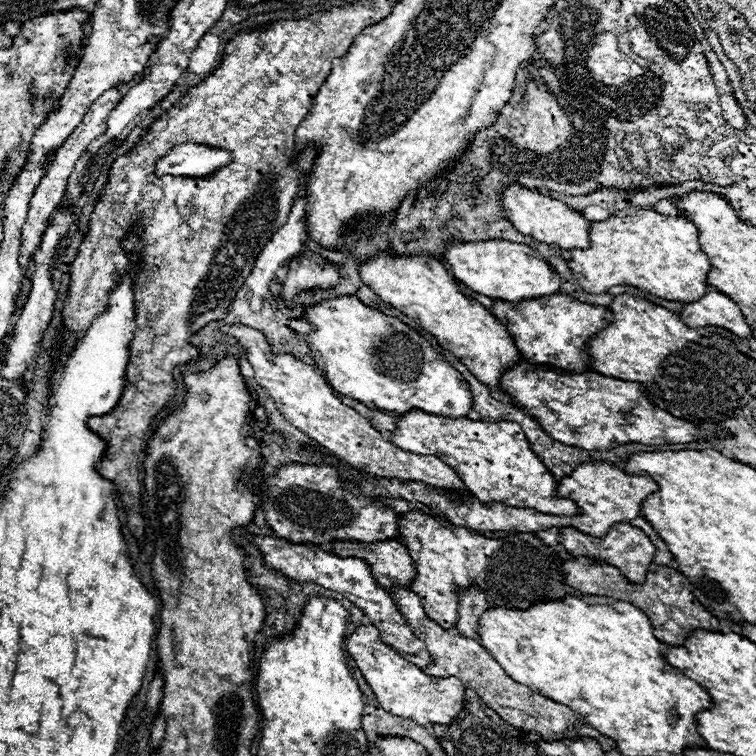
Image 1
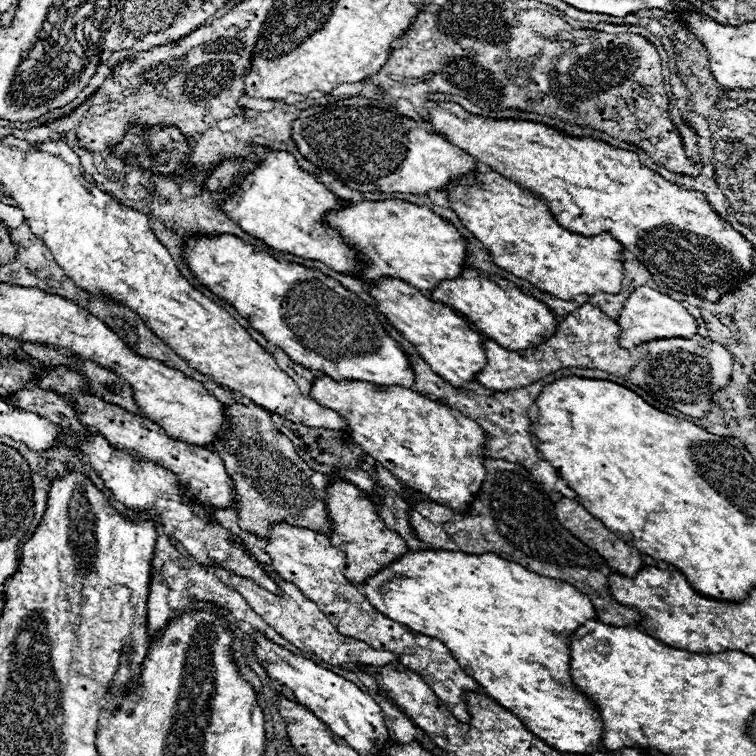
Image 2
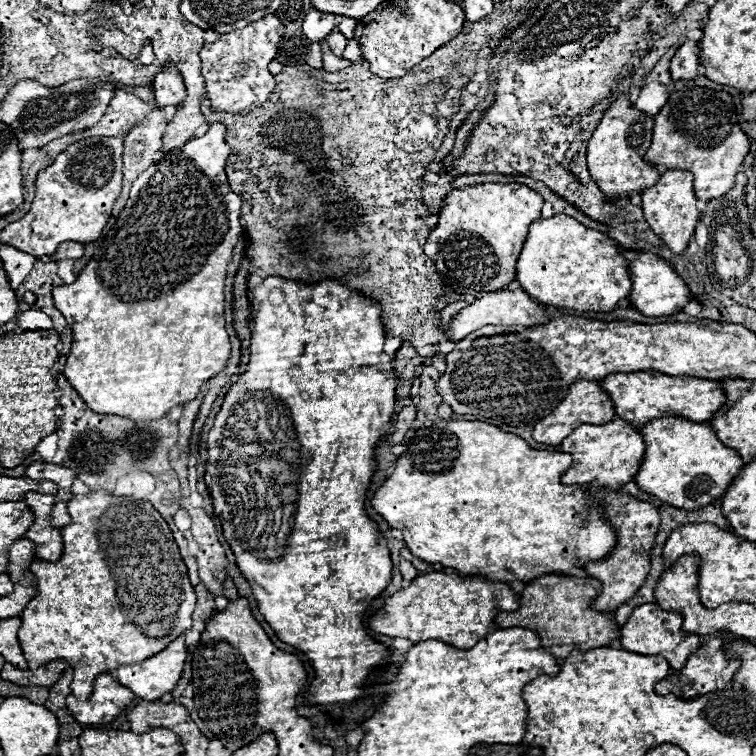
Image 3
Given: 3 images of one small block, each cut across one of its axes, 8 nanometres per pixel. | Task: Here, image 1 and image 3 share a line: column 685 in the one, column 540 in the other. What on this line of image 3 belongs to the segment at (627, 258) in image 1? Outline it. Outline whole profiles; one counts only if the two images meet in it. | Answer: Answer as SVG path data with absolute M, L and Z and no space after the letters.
M556 214L552 218L538 218L530 224L530 234L524 242L524 248L516 262L516 280L532 298L540 300L542 304L564 306L572 310L592 310L592 312L610 312L618 306L618 300L628 298L632 282L628 276L628 260L610 244L608 236L586 228L578 220Z

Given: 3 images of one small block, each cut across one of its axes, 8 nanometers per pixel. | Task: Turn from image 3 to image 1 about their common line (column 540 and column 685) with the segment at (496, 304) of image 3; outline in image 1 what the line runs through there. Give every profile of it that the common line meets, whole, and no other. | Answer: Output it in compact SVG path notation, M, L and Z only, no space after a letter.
M710 290L706 296L702 296L696 302L690 302L682 308L680 320L688 328L704 328L704 326L720 326L736 336L750 340L752 338L752 328L744 320L744 314L740 312L738 304L730 300L726 294Z

